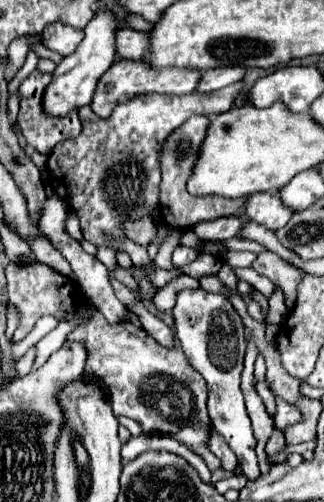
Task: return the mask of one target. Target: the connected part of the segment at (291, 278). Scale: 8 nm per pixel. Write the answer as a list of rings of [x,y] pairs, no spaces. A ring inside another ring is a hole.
[[[258,253],[252,269],[264,277],[270,277],[274,285],[282,287],[286,295],[286,307],[292,307],[296,303],[296,285],[304,275],[300,269],[288,265],[276,253]]]

